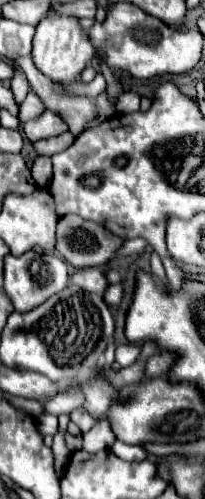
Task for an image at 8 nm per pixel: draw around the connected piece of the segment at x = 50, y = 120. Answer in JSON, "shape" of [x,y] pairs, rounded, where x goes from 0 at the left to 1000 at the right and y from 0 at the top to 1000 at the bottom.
{"shape":[[[210,222],[180,238],[132,242],[112,251],[122,271],[141,275],[141,283],[190,283],[190,279],[239,279],[268,271],[298,271],[327,263],[327,251],[298,234],[278,234],[259,222]]]}

